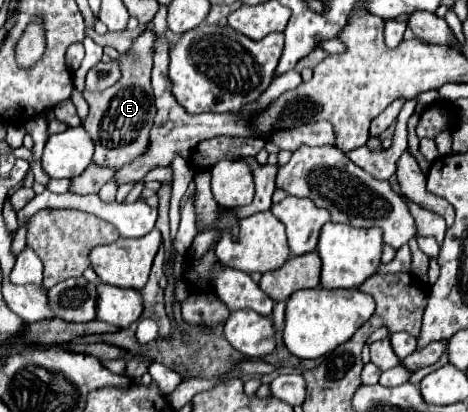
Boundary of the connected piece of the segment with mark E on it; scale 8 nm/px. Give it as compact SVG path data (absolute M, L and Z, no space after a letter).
M149 23L143 29L143 33L137 39L133 39L131 49L119 55L119 67L123 73L121 79L101 93L83 93L89 103L85 131L95 143L93 165L119 171L123 165L129 165L133 159L141 157L149 149L149 131L157 113L151 85L155 41L157 35L153 33L153 25Z

